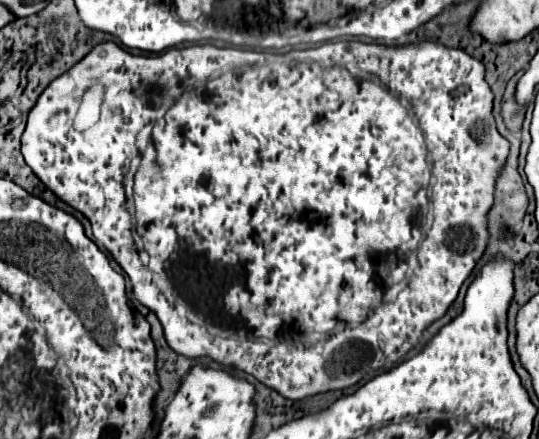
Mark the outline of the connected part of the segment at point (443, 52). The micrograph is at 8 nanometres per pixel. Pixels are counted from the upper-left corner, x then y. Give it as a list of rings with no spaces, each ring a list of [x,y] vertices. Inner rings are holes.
[[[356,40],[354,42],[336,42],[336,44],[328,42],[328,44],[322,44],[320,48],[302,50],[302,52],[294,50],[282,54],[282,56],[272,56],[268,64],[262,64],[262,62],[256,64],[254,52],[238,50],[232,46],[218,48],[212,44],[196,44],[196,46],[188,46],[188,48],[172,48],[168,52],[154,54],[154,56],[134,56],[134,54],[122,50],[116,42],[102,42],[92,52],[88,52],[88,56],[84,56],[78,64],[74,64],[62,76],[52,80],[48,84],[48,88],[38,96],[38,102],[30,110],[26,130],[22,134],[22,156],[24,156],[26,164],[34,170],[34,174],[46,184],[48,190],[52,190],[60,200],[64,200],[68,206],[82,212],[90,220],[94,238],[104,244],[104,248],[114,256],[114,260],[128,275],[130,282],[132,282],[132,288],[134,288],[136,300],[158,316],[158,320],[164,326],[166,342],[174,352],[180,352],[186,358],[208,356],[222,366],[232,366],[236,370],[242,370],[242,372],[254,376],[258,382],[276,390],[280,396],[284,396],[288,400],[302,400],[306,396],[354,386],[354,384],[358,384],[358,380],[362,380],[368,374],[368,370],[378,370],[386,364],[394,364],[394,362],[402,360],[418,344],[422,332],[434,320],[442,318],[446,314],[446,310],[450,308],[450,304],[456,300],[460,286],[472,274],[476,262],[482,258],[482,254],[488,246],[490,234],[486,228],[486,222],[488,222],[486,214],[490,212],[490,206],[494,204],[496,180],[500,178],[500,172],[506,164],[506,156],[510,150],[510,142],[506,138],[498,136],[496,120],[492,116],[492,102],[494,102],[494,96],[492,96],[492,90],[488,88],[488,84],[484,80],[484,64],[480,64],[480,60],[468,56],[462,50],[446,48],[442,44],[428,42],[428,40],[416,42],[416,44],[406,44],[406,46],[404,44],[402,46],[364,44],[364,42],[356,42]],[[192,80],[200,80],[200,84],[204,80],[206,82],[202,86],[192,86],[188,92],[184,92],[188,88],[188,84],[192,84]],[[96,82],[102,82],[106,86],[102,116],[90,128],[90,132],[72,132],[74,130],[72,120],[80,108],[82,94],[86,92],[86,88],[90,88]],[[164,96],[176,96],[176,102],[168,108],[166,116],[162,120],[158,120],[152,128],[152,140],[154,140],[152,144],[154,144],[156,156],[152,158],[152,162],[142,162],[134,174],[134,206],[136,206],[136,232],[140,234],[148,252],[168,250],[168,254],[170,254],[170,250],[172,250],[172,254],[176,254],[176,250],[178,250],[178,256],[184,256],[186,248],[190,248],[188,254],[190,254],[192,264],[184,264],[184,272],[176,272],[176,276],[172,276],[172,284],[174,284],[176,292],[173,290],[168,297],[162,296],[160,290],[156,290],[156,286],[152,284],[150,270],[140,261],[134,240],[130,236],[130,228],[132,228],[130,216],[122,208],[122,204],[124,204],[122,176],[126,174],[132,158],[136,156],[136,134],[146,122],[150,122],[152,114],[156,114],[156,110],[160,110],[164,106]],[[112,108],[116,108],[118,112],[112,114],[110,112]],[[419,246],[424,246],[424,262],[420,262],[420,266],[414,270],[410,284],[404,288],[404,292],[398,294],[396,302],[384,304],[382,302],[384,290],[398,284],[408,270],[404,256],[414,252],[414,250],[417,250],[418,254]],[[206,260],[218,262],[218,290],[216,292],[214,292],[214,266],[212,266],[212,272],[208,272]],[[224,316],[232,316],[232,320],[240,320],[242,324],[234,322],[234,328],[228,327],[224,324]],[[247,330],[252,332],[252,338],[247,336]],[[236,332],[242,332],[242,342],[235,340]],[[278,332],[280,332],[280,342],[276,342],[276,346],[268,346],[266,342],[258,340],[258,338],[276,340]]]

